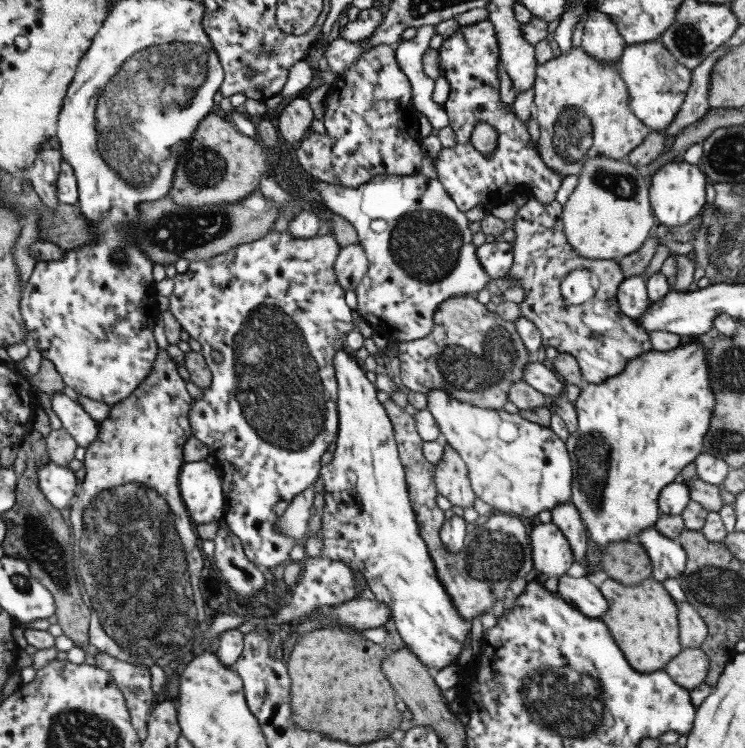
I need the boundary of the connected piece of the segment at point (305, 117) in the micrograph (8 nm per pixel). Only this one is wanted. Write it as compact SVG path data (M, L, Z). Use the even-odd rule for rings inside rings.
M305 95L291 100L277 116L277 130L289 144L301 141L313 120Z

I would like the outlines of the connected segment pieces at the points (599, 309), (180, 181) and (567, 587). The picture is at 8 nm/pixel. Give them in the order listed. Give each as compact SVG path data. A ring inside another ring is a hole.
M527 196L526 202L517 209L512 218L513 241L510 242L512 263L505 277L512 276L516 284L523 288L525 300L519 302L519 314L530 320L541 335L541 349L551 346L558 353L571 355L578 364L581 376L587 383L599 384L606 378L619 374L625 363L641 353L651 351L648 333L645 332L634 319L625 316L617 305L617 287L624 274L621 272L617 260L585 260L571 248L562 230L562 204L553 200L549 204L540 204L536 198ZM577 266L583 266L586 271L597 276L599 285L594 290L593 297L583 304L568 304L560 294L560 284L564 276Z
M220 111L204 116L192 132L188 148L175 163L165 196L185 208L237 202L258 188L260 176L270 173L267 150L255 137L241 134Z
M562 575L556 584L556 594L576 607L585 616L597 619L606 609L606 602L599 589L589 583L587 577L574 578Z

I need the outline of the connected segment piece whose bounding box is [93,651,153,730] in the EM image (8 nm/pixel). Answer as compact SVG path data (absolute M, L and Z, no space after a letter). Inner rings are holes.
M101 651L97 652L93 658L97 667L109 672L121 691L132 727L137 730L146 726L148 712L153 707L153 697L149 687L149 668L145 665L135 666L117 660Z

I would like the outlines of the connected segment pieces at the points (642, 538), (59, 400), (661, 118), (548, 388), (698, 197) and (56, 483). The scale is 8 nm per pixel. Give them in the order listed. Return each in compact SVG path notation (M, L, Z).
M654 528L641 530L635 540L645 549L646 557L651 562L651 578L662 582L665 578L678 578L685 570L685 551L677 541L665 538Z
M63 393L50 394L49 404L61 426L76 442L76 446L85 448L97 438L98 422L85 412L77 401L69 399Z
M659 40L626 45L613 64L625 84L631 112L649 129L667 128L680 109L690 84L690 70L673 59Z
M533 359L525 365L522 380L541 394L552 398L564 392L564 382L553 370L547 369L537 359Z
M669 162L653 171L648 184L648 201L655 218L665 226L681 226L699 215L705 203L706 176L697 165Z
M51 461L36 470L37 486L41 494L49 504L63 513L66 513L75 500L74 494L79 486L73 474L68 467L57 466Z

